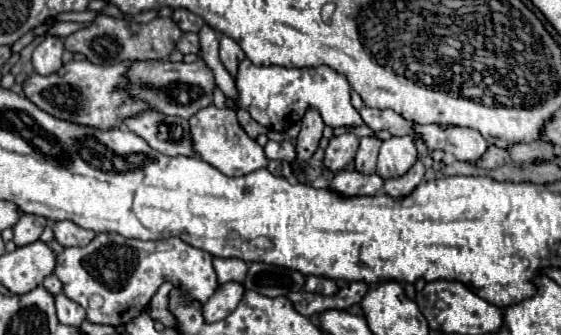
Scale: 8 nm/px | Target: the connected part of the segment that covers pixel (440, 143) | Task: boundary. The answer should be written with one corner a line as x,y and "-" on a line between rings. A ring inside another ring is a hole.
415,125
429,149
443,149
459,161
479,161
487,151
487,141
475,129
439,129
439,125

